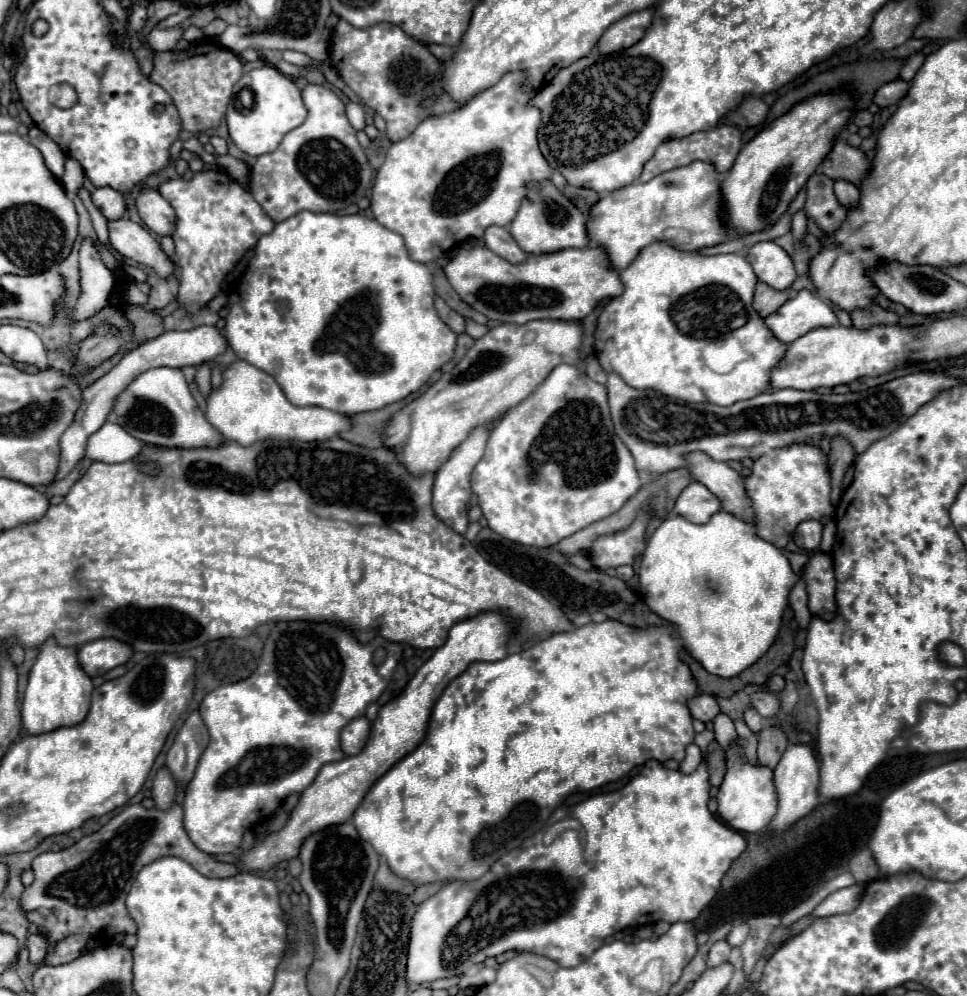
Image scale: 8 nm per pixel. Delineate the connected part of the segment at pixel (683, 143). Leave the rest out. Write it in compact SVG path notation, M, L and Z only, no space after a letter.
M720 123L712 131L700 131L700 133L688 135L684 139L672 139L672 141L662 143L656 149L654 157L644 165L644 171L640 175L640 181L650 181L652 177L664 173L666 169L690 165L692 161L706 161L706 163L714 165L718 173L726 173L726 171L730 171L730 167L732 167L736 155L740 153L740 149L742 149L742 133L740 133L740 129L738 127L732 127L732 125Z

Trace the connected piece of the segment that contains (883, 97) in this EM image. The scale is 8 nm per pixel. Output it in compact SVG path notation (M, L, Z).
M902 79L892 81L892 83L886 83L886 85L882 85L882 87L876 91L874 103L880 105L880 107L888 107L888 105L896 103L898 99L902 99L902 97L906 95L906 91L908 91L908 83L904 83Z

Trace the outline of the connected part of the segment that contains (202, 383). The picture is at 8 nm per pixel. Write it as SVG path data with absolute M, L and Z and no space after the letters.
M206 363L198 367L198 373L196 373L196 379L194 381L196 381L200 393L204 397L210 397L210 391L212 391L212 387L210 387L210 367Z

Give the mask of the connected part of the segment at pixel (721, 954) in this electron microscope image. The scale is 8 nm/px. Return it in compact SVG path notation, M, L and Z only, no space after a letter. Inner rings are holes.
M716 941L708 953L708 961L706 961L708 969L714 969L714 967L726 963L728 955L730 955L730 945L726 941Z

